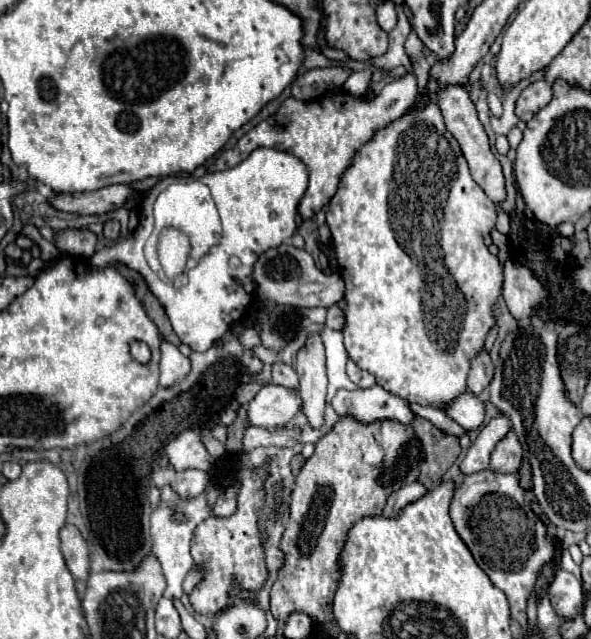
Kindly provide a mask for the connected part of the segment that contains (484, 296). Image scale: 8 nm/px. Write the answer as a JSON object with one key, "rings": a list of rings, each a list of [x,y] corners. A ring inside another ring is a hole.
{"rings":[[[429,103],[425,109],[419,109],[415,105],[401,119],[397,119],[389,127],[377,131],[373,135],[373,139],[367,141],[355,153],[353,163],[343,173],[339,189],[329,203],[327,225],[329,225],[331,235],[333,235],[333,247],[335,247],[335,255],[337,255],[338,270],[343,281],[345,281],[345,285],[347,285],[347,291],[345,291],[347,309],[345,309],[345,327],[343,327],[345,347],[347,347],[349,357],[353,357],[361,369],[369,371],[375,377],[377,385],[381,385],[383,389],[387,389],[399,397],[405,397],[407,401],[413,401],[419,405],[431,405],[437,409],[445,409],[453,399],[467,393],[469,365],[483,351],[485,337],[495,327],[493,307],[497,305],[499,293],[501,293],[503,267],[501,267],[499,259],[495,255],[491,255],[487,245],[483,243],[483,237],[487,233],[491,233],[491,229],[495,227],[495,219],[497,219],[495,203],[489,201],[489,197],[485,197],[485,193],[473,181],[459,143],[455,141],[455,137],[451,133],[447,133],[447,129],[443,125],[443,117],[441,117],[437,103]]]}

